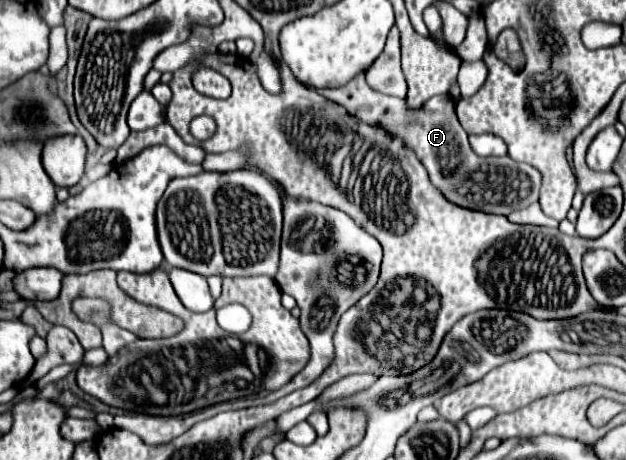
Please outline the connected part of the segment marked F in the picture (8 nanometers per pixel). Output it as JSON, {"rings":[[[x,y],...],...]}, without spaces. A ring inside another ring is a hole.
{"rings":[[[450,94],[434,96],[418,110],[406,108],[404,100],[392,96],[386,96],[384,102],[386,104],[382,106],[378,104],[372,106],[372,124],[382,124],[392,136],[402,136],[404,142],[416,152],[416,156],[426,166],[432,184],[438,186],[438,190],[450,202],[470,210],[482,210],[488,214],[504,216],[508,214],[508,220],[514,224],[536,224],[558,228],[558,220],[546,216],[540,204],[536,202],[540,190],[540,172],[528,164],[514,162],[510,156],[502,158],[476,156],[468,144],[468,134],[464,132],[456,118],[454,98]]]}

